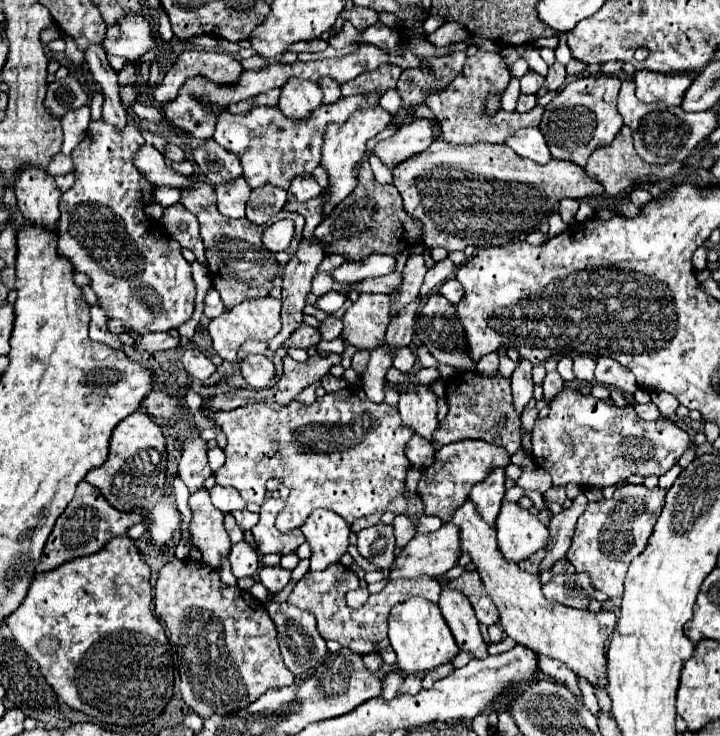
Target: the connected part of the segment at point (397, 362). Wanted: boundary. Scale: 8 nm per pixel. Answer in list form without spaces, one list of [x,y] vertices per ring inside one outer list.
[[[402,348],[402,350],[398,350],[394,354],[394,366],[398,370],[402,370],[402,372],[410,372],[412,366],[414,366],[414,362],[416,362],[416,358],[414,358],[414,354],[412,354],[410,348]]]

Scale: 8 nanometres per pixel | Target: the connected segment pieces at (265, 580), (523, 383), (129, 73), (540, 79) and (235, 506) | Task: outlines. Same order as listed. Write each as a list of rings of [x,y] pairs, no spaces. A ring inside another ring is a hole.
[[[274,566],[274,568],[262,568],[260,574],[258,574],[260,582],[270,590],[270,592],[280,592],[284,590],[284,586],[288,584],[290,580],[290,572],[288,570],[282,570],[280,566]]]
[[[528,360],[520,362],[512,374],[512,398],[516,410],[524,410],[526,404],[532,400],[532,364]]]
[[[132,62],[124,64],[124,68],[118,72],[118,84],[120,84],[120,86],[136,84],[136,70],[134,70],[134,64],[132,64]]]
[[[528,70],[528,72],[520,78],[520,82],[522,82],[522,92],[524,92],[524,94],[536,94],[538,88],[544,84],[544,76],[536,74],[534,70]]]
[[[214,486],[210,490],[210,496],[212,496],[212,504],[222,510],[224,514],[228,512],[234,512],[234,510],[246,510],[246,502],[244,498],[240,498],[240,492],[238,490],[232,490],[232,488],[224,488],[224,486]]]

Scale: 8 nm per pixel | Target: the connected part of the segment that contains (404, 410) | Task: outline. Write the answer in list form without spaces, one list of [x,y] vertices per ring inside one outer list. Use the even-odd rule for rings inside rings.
[[[408,386],[408,390],[400,394],[398,412],[404,426],[432,442],[432,434],[436,432],[438,420],[436,394],[428,386]]]

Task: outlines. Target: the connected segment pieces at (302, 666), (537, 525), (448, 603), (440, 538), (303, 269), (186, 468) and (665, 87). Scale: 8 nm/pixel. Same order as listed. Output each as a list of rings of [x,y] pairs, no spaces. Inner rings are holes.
[[[270,604],[268,608],[268,614],[270,618],[274,620],[276,624],[276,630],[278,630],[278,644],[280,644],[280,650],[282,650],[282,658],[286,662],[286,666],[296,674],[308,674],[312,672],[316,666],[320,666],[320,662],[324,662],[324,656],[328,652],[326,648],[326,642],[324,638],[318,634],[314,620],[312,620],[312,614],[308,618],[308,612],[302,612],[290,604]]]
[[[516,502],[502,504],[498,520],[498,550],[504,560],[520,564],[540,548],[546,548],[550,530],[534,514],[522,510]]]
[[[442,590],[438,602],[442,616],[452,630],[460,650],[472,654],[476,660],[488,656],[488,644],[482,638],[478,620],[468,598],[456,590]]]
[[[444,524],[440,530],[430,534],[416,534],[396,556],[396,562],[392,562],[392,570],[388,572],[388,580],[396,578],[416,578],[416,576],[444,576],[452,566],[456,566],[456,560],[460,556],[460,544],[458,544],[458,526]]]
[[[302,240],[300,242],[300,248],[296,250],[294,258],[288,262],[286,266],[286,272],[284,272],[284,282],[282,282],[282,330],[278,332],[278,336],[274,336],[270,342],[246,342],[240,350],[240,356],[248,356],[252,352],[260,352],[260,354],[266,354],[268,358],[274,360],[276,368],[280,370],[282,366],[282,358],[276,354],[276,350],[288,340],[288,336],[302,324],[302,318],[304,318],[304,306],[306,306],[306,296],[310,294],[310,286],[312,286],[312,278],[318,274],[318,266],[320,262],[324,260],[324,250],[316,244],[316,242],[306,242]]]
[[[192,428],[192,434],[184,442],[178,476],[184,480],[184,484],[192,494],[196,490],[202,490],[206,478],[212,476],[212,470],[206,458],[206,442],[200,438],[196,428]]]
[[[640,70],[634,74],[636,98],[640,102],[668,102],[668,106],[678,106],[694,76],[692,72],[654,74],[652,70]]]

